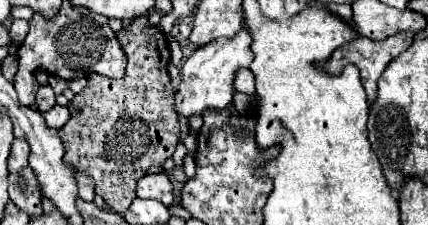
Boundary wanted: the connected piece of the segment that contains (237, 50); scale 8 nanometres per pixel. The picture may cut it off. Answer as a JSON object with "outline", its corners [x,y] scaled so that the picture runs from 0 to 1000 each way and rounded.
{"outline":[[[565,111],[565,129],[547,164],[519,164],[500,173],[472,209],[458,209],[453,236],[435,262],[425,307],[425,360],[411,404],[411,493],[430,520],[472,502],[477,484],[528,484],[542,458],[547,431],[547,351],[556,307],[584,298],[593,271],[593,236],[584,218],[589,156]]]}

